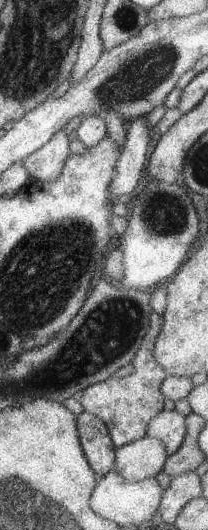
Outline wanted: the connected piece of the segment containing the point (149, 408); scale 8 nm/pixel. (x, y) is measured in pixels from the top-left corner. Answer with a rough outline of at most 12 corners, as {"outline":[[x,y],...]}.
{"outline":[[151,311],[132,374],[82,389],[83,410],[116,449],[144,437],[163,409],[165,372],[152,354]]}

